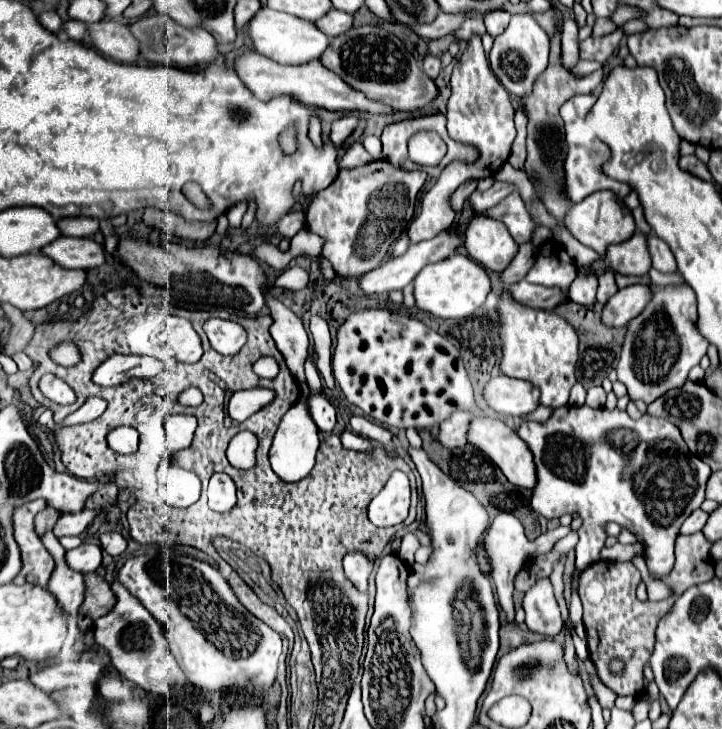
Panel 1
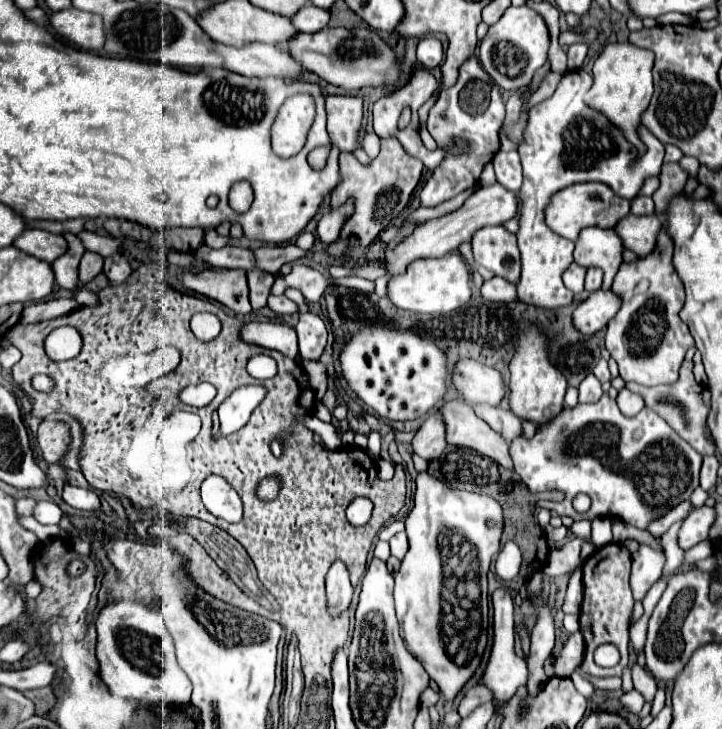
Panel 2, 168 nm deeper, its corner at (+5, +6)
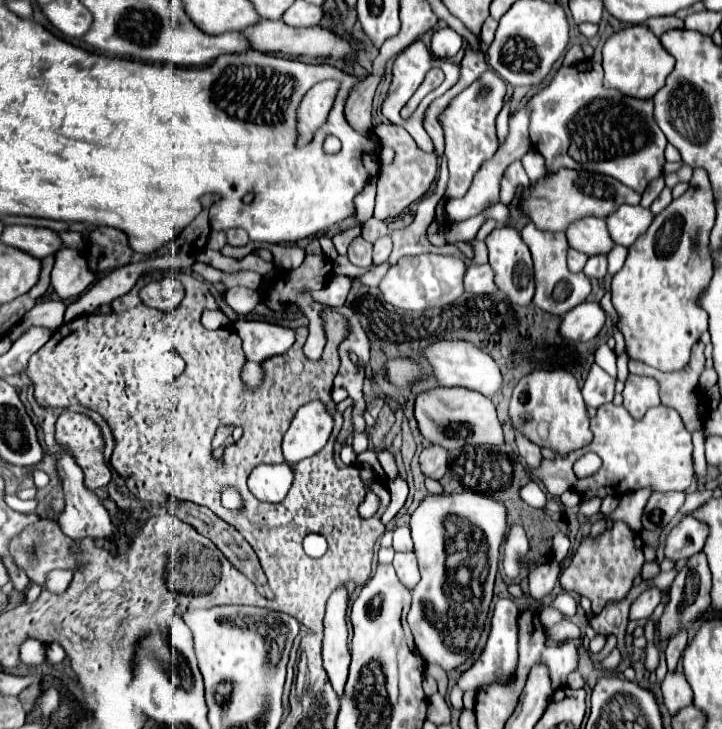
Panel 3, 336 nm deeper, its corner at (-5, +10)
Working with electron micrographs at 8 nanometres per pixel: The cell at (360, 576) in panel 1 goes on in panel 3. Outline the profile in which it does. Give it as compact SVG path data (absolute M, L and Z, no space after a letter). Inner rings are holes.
M340 586L328 598L324 616L324 640L322 640L324 670L338 694L344 692L350 666L346 608L348 608L348 590L346 586Z

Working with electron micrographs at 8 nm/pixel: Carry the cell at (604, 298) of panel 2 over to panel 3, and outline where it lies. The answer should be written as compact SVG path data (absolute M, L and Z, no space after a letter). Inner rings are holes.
M582 302L572 312L562 316L558 334L566 340L574 342L588 342L596 338L600 328L604 326L606 312L596 302Z

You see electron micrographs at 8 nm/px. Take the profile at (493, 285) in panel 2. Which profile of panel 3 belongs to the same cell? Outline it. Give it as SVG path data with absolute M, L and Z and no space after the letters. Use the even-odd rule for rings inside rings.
M470 264L464 274L464 290L472 294L490 294L496 290L494 274L488 264Z

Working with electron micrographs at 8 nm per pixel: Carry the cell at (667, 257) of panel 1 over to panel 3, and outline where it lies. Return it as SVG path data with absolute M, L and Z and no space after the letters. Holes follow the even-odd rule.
M624 204L606 218L608 234L614 244L628 248L632 246L632 242L636 242L640 234L644 234L644 230L648 230L648 226L652 224L652 218L654 214L642 208L640 204L638 206Z

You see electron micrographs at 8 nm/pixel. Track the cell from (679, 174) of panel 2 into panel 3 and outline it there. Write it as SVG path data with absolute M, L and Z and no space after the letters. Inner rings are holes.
M664 188L662 190L662 194L652 202L652 206L650 206L650 212L656 216L656 214L660 214L668 204L672 202L672 194L670 194L670 188Z

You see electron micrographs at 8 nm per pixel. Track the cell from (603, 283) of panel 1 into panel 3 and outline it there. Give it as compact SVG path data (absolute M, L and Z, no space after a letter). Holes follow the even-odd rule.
M606 254L590 256L582 272L584 272L588 278L604 278L604 276L606 276Z

